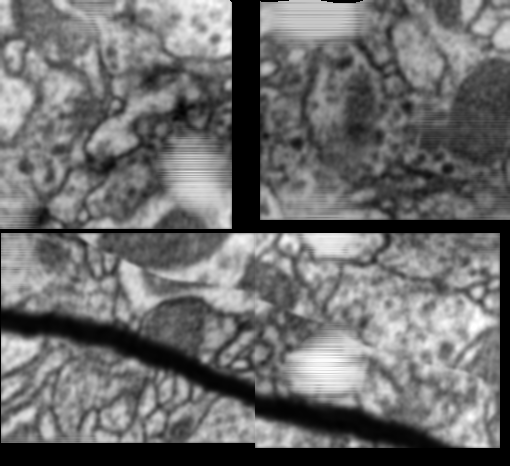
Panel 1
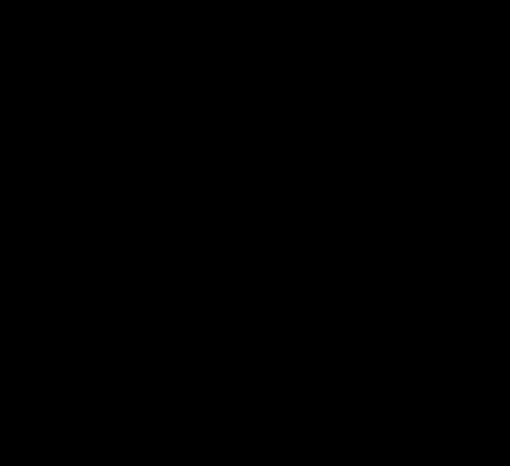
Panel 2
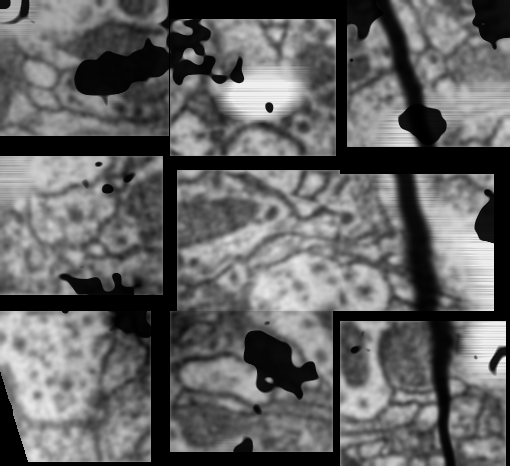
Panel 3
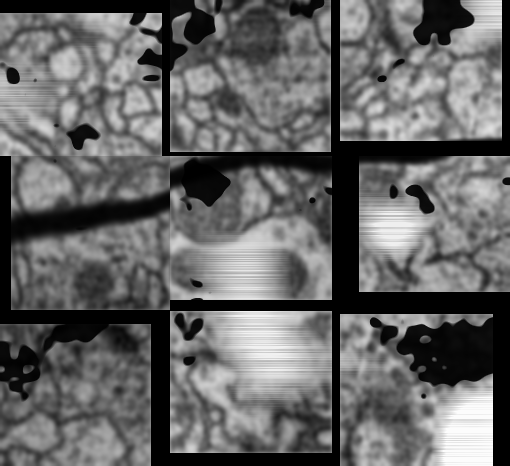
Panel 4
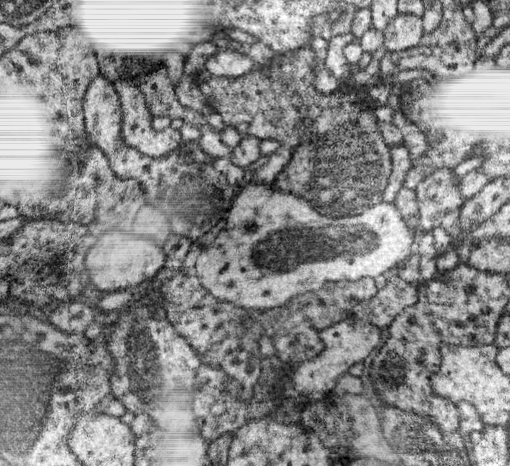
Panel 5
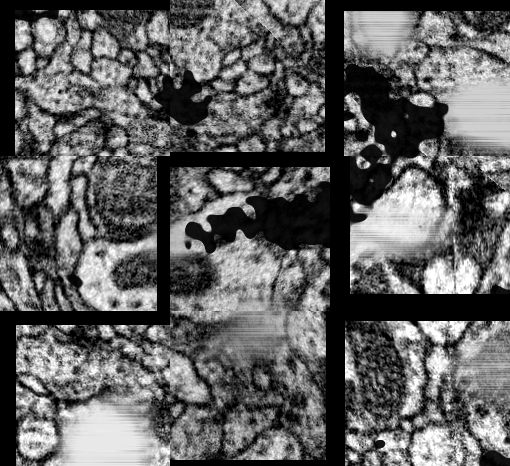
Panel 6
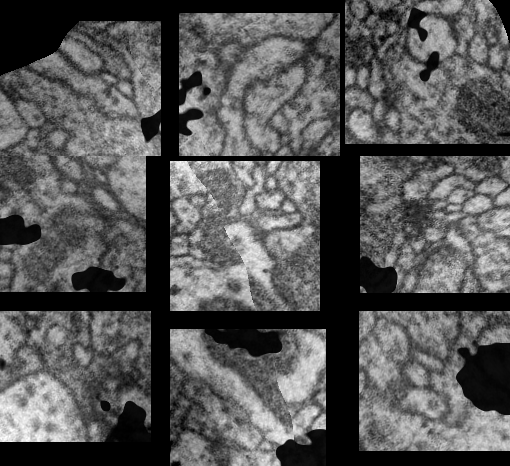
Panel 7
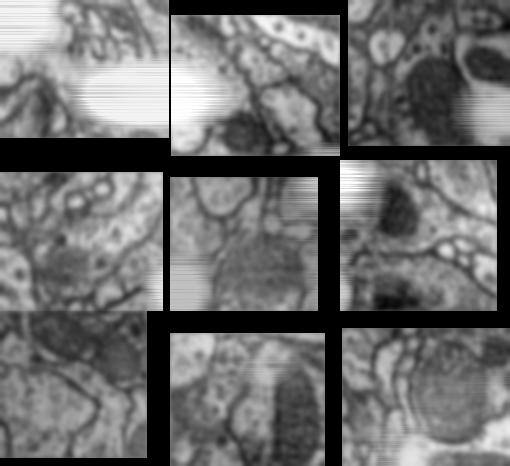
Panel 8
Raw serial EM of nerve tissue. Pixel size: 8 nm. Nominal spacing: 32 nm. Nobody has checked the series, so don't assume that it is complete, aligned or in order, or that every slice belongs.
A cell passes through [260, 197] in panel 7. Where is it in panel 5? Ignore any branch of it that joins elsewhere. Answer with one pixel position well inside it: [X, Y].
[244, 156]

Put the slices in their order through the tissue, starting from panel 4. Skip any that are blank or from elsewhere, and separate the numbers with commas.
4, 1, 7, 5, 8, 6, 3

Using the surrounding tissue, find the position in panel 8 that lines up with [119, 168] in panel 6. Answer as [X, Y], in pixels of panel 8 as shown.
[437, 376]

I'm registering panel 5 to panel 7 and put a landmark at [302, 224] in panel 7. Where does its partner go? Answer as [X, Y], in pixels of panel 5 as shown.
[294, 151]

